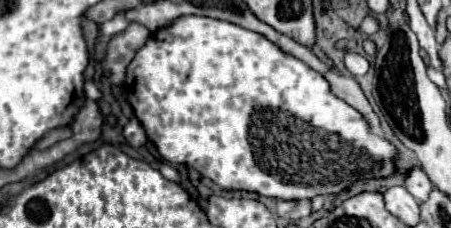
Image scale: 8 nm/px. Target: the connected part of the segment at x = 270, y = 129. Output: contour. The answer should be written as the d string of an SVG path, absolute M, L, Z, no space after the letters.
M181 16L171 26L157 30L129 64L127 78L125 78L125 94L135 110L135 116L143 124L149 140L157 146L163 160L171 164L191 166L225 190L245 190L275 200L313 200L315 196L341 194L361 178L363 180L389 178L397 170L395 166L397 148L385 136L373 134L363 114L359 114L353 106L349 106L341 98L335 98L335 94L331 94L331 84L327 82L327 78L323 78L323 74L311 70L311 66L307 66L299 58L279 50L279 46L263 38L263 34L255 34L253 30L243 30L241 26L235 26L231 22L215 22L215 18L203 18L203 16Z

